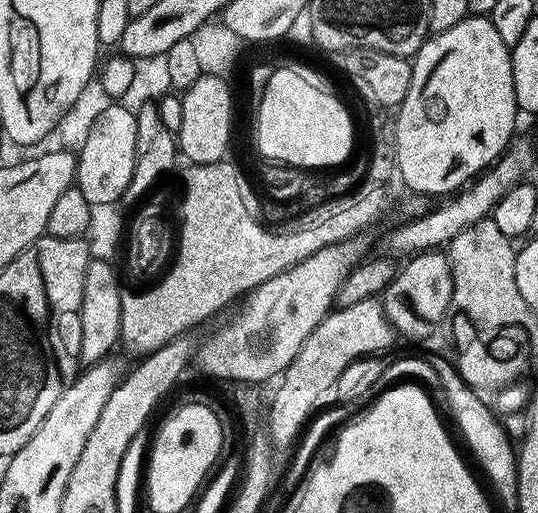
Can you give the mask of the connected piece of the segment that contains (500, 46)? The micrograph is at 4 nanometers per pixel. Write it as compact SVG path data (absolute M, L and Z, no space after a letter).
M469 17L462 20L454 29L446 29L439 32L435 37L429 37L424 40L420 50L416 52L411 60L412 76L410 77L410 89L406 97L394 115L396 125L396 166L398 175L404 178L404 183L408 187L413 187L416 193L421 196L428 195L446 195L451 196L459 192L469 181L475 180L485 169L492 166L506 148L513 142L514 134L512 130L516 127L516 115L518 108L516 98L514 97L514 77L512 76L512 52L498 37L498 29L494 29L491 18L488 17Z

